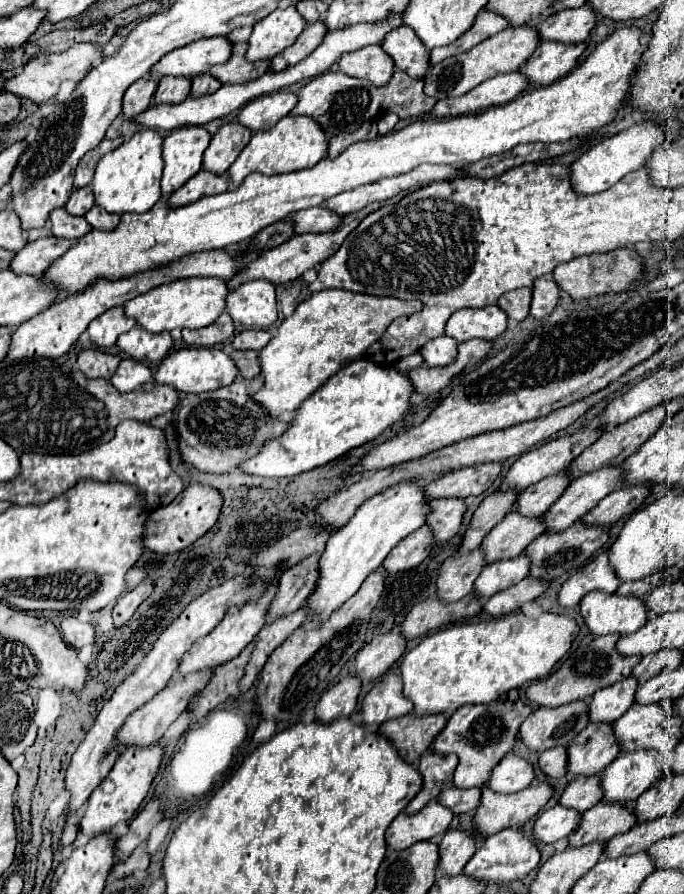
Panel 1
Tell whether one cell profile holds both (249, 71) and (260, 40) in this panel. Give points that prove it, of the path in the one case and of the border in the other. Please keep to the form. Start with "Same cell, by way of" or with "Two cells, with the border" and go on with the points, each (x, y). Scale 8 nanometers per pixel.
Two cells, with the border (248, 44), (249, 46), (245, 55), (245, 59), (249, 63), (259, 62), (262, 60), (271, 61)

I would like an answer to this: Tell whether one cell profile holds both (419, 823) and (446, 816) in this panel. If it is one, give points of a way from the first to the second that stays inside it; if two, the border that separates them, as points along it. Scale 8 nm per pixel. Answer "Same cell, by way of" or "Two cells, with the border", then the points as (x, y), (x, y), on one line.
Same cell, by way of (423, 824), (431, 817)

